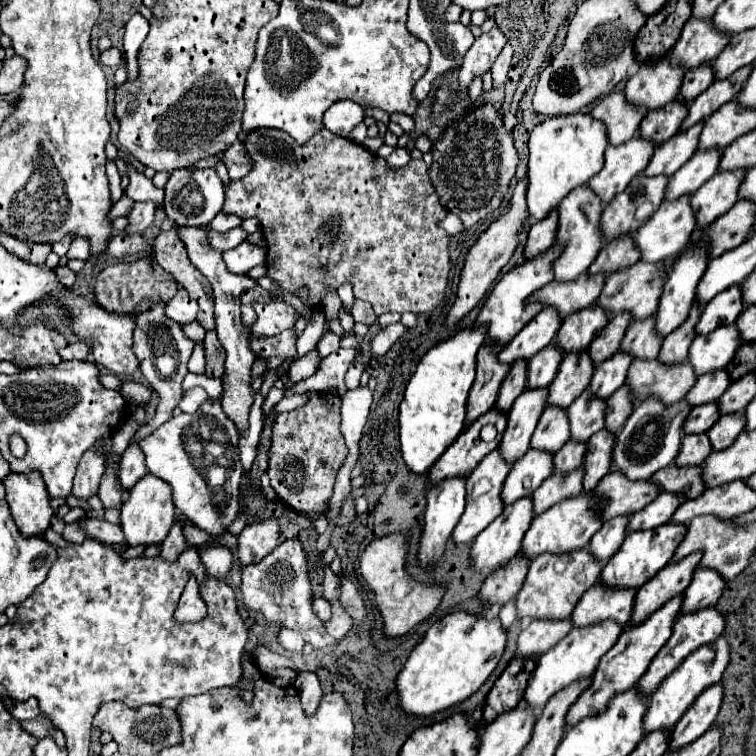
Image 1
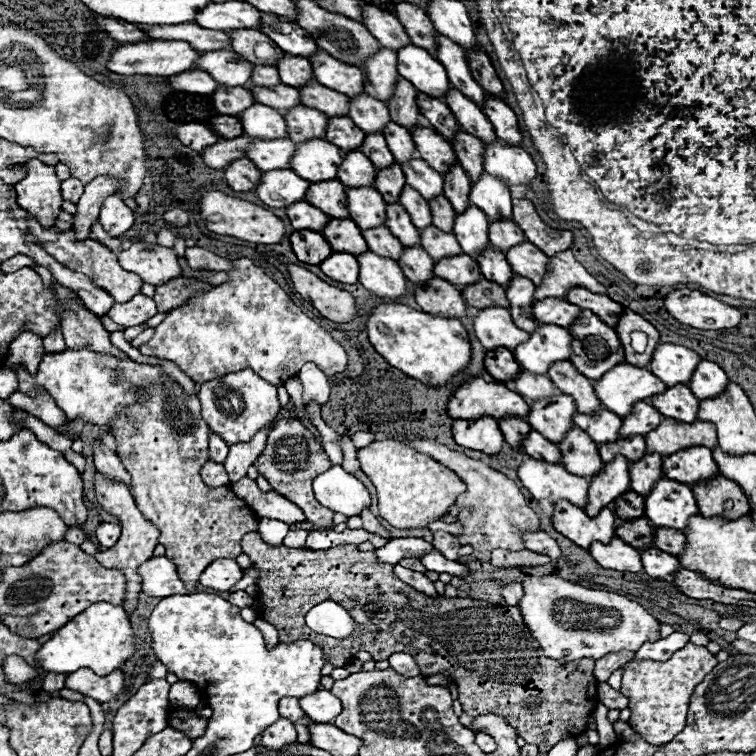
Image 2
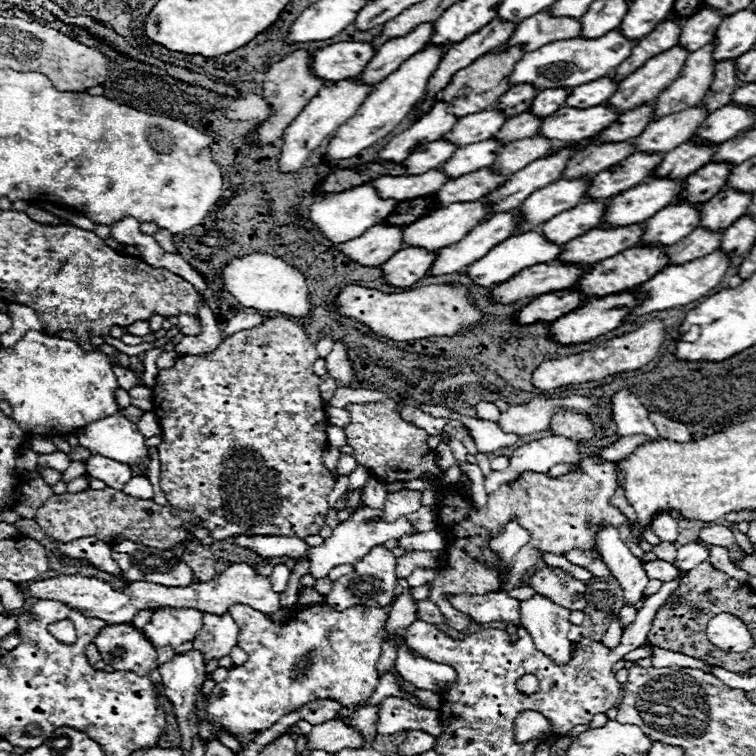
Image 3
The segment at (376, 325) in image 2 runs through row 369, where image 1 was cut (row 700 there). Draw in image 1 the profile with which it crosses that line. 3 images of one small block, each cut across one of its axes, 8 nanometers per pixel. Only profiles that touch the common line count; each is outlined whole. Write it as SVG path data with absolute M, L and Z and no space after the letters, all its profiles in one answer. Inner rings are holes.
M454 612L432 624L422 642L410 652L396 676L398 706L408 716L434 716L470 698L494 672L506 644L500 620L486 622L468 612Z

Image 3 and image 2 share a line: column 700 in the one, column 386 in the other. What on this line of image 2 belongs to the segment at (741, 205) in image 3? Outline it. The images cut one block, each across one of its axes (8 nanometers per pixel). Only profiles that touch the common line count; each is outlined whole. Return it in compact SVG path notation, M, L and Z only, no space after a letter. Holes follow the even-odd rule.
M396 204L396 206L386 206L386 228L404 244L404 246L416 246L420 244L420 236L416 226L412 226L408 212Z

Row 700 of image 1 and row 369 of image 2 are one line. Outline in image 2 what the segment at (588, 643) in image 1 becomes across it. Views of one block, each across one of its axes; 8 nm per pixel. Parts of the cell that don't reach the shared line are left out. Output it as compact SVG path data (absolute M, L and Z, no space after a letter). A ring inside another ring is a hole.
M540 324L530 334L528 342L514 350L516 362L532 374L546 374L550 364L568 360L570 354L570 334L566 328L556 324Z

